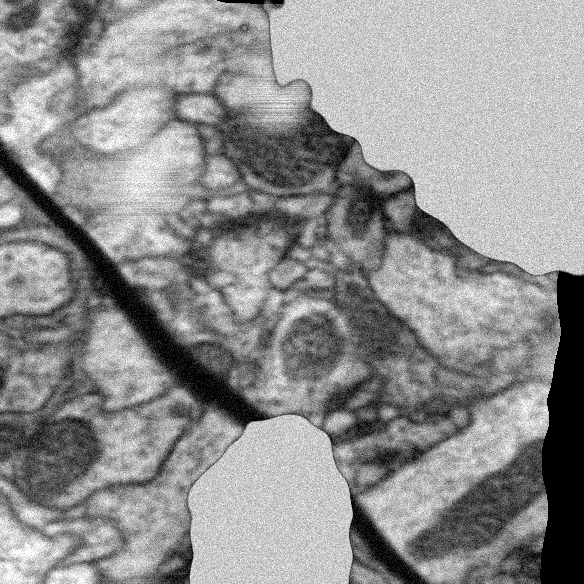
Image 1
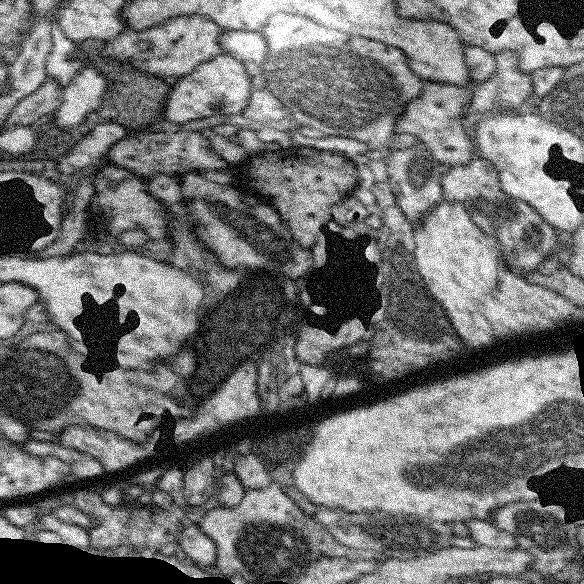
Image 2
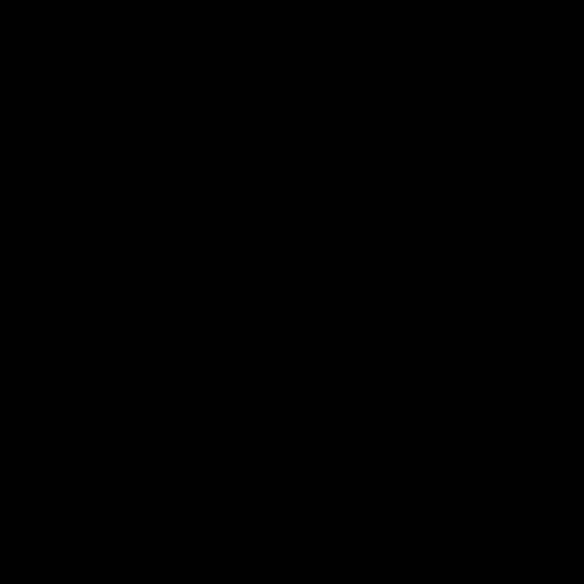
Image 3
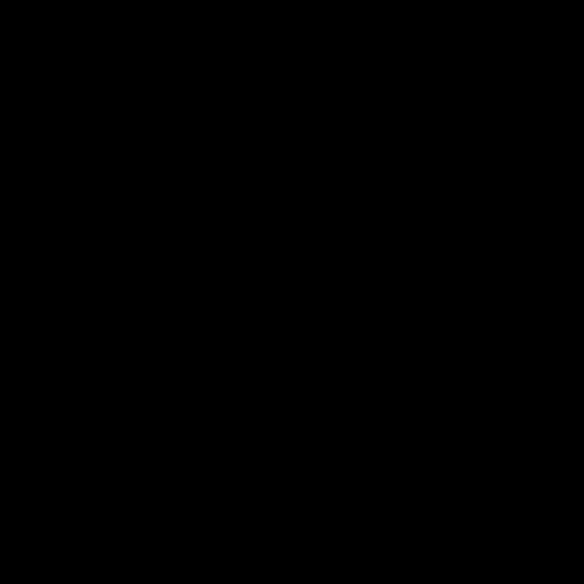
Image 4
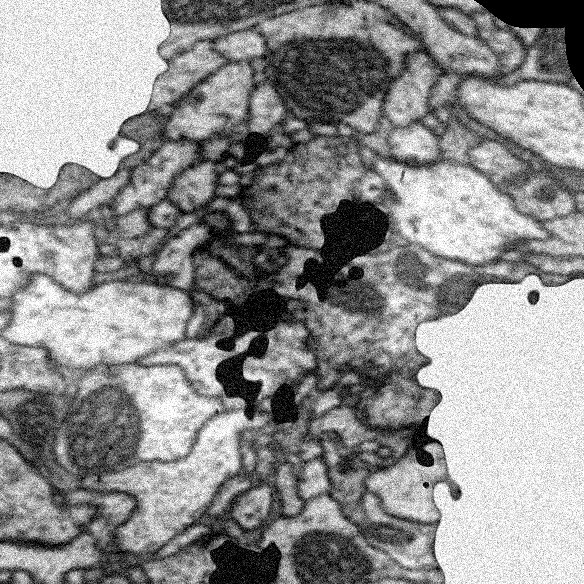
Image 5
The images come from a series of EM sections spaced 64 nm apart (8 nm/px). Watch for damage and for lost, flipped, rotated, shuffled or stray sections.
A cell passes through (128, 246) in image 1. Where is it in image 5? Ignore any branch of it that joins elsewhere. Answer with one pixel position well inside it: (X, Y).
(149, 183)

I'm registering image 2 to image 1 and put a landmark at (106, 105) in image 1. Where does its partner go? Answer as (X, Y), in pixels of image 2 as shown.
(168, 25)

